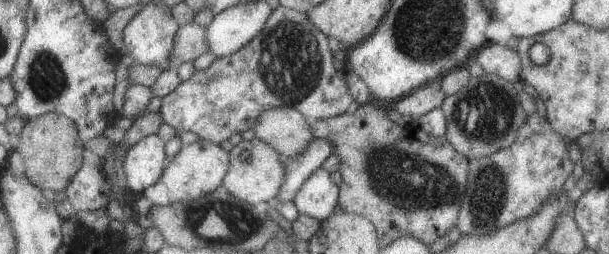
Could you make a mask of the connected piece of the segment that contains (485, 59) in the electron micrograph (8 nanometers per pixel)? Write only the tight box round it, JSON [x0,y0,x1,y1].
[472,45,521,82]

